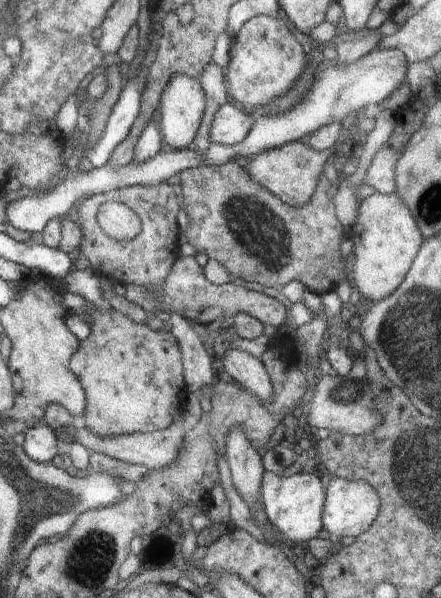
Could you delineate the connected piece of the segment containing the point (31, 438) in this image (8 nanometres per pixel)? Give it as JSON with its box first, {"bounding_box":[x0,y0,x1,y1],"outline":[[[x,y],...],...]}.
{"bounding_box":[22,423,58,463],"outline":[[[44,423],[29,425],[22,449],[30,460],[51,463],[58,455],[58,441],[54,430]]]}

